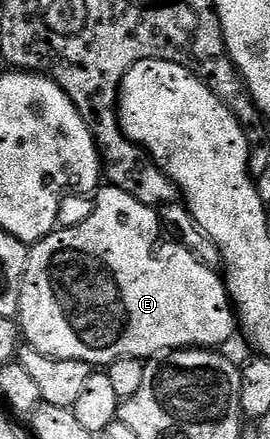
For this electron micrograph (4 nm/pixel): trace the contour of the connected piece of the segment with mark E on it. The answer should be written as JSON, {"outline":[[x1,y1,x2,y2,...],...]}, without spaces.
{"outline":[[110,185,100,186,94,192,94,199,95,208,92,209,88,219,81,220,76,227,60,226,30,248,25,277,21,285,21,305,17,316,19,330,26,346,37,349,37,353,45,353,45,357,85,361,92,365,98,365,98,363,109,365,118,359,151,361,166,352,182,351,188,347,219,349,224,346,222,343,229,342,234,335,237,335,235,308,231,302,231,296,227,294,227,285,221,278,220,272,211,271,200,259,193,257,193,253,189,253,189,249,176,243,167,234,156,208,141,205,141,201,137,201,137,197]]}

